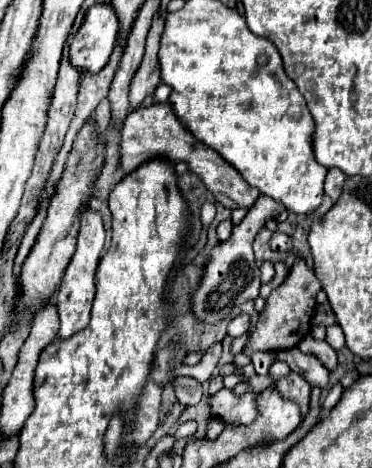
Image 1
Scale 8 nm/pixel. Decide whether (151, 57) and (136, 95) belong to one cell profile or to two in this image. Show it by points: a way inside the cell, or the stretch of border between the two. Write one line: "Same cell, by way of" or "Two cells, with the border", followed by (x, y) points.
Same cell, by way of (142, 76)

